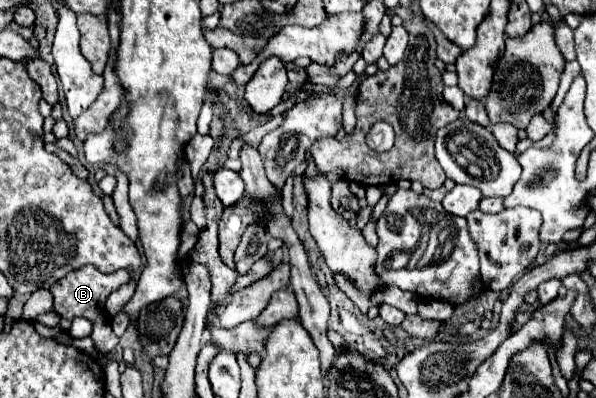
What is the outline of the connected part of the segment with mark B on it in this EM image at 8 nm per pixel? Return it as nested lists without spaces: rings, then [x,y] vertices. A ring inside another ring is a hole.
[[[83,265],[71,273],[67,273],[65,277],[61,277],[53,287],[51,287],[51,293],[53,293],[53,309],[65,317],[65,319],[75,319],[75,317],[85,317],[85,319],[91,319],[95,323],[93,327],[93,343],[97,347],[97,351],[101,353],[109,353],[117,347],[119,343],[119,337],[115,335],[111,325],[109,325],[109,319],[105,315],[105,299],[109,297],[111,291],[119,289],[121,285],[129,283],[131,275],[127,269],[119,269],[115,273],[101,273],[97,267],[93,265]]]

